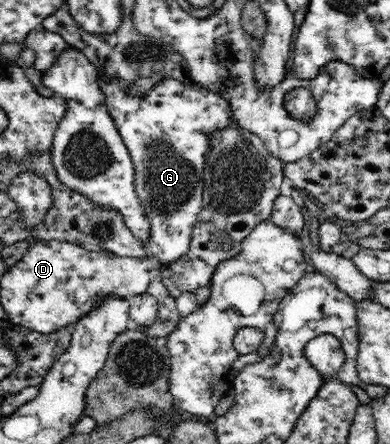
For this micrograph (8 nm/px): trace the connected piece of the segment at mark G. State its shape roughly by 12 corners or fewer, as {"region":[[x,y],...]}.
{"region":[[99,75],[149,219],[145,252],[184,257],[225,90]]}

